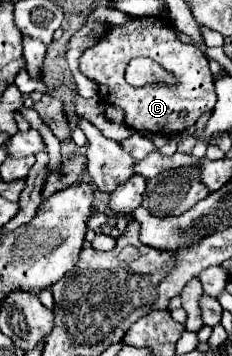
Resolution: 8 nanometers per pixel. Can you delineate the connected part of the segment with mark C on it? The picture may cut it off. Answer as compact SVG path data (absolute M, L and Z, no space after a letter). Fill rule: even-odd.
M132 17L122 25L110 25L110 33L98 45L92 45L82 53L80 57L80 71L98 83L98 95L102 103L118 105L124 109L126 125L134 131L146 131L146 133L160 133L160 135L172 135L178 131L184 131L196 123L198 117L212 111L216 105L216 93L214 93L214 81L212 71L208 67L208 59L188 43L182 43L178 39L176 29L162 17ZM134 57L150 57L158 61L164 69L174 73L176 87L166 85L146 85L146 87L130 87L124 81L124 69ZM180 109L188 111L186 119L178 119Z

